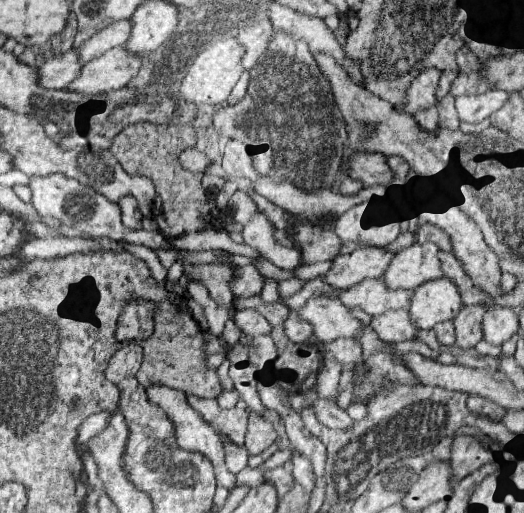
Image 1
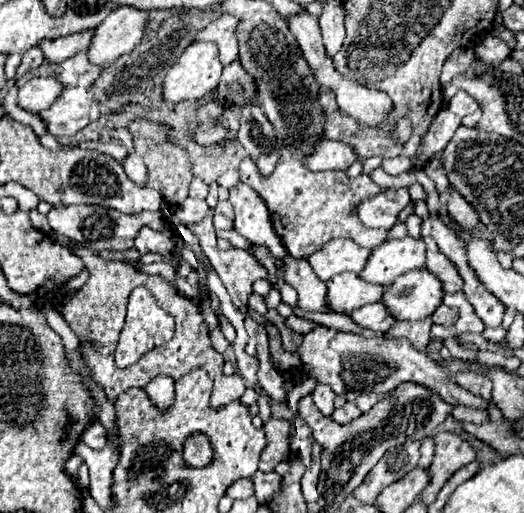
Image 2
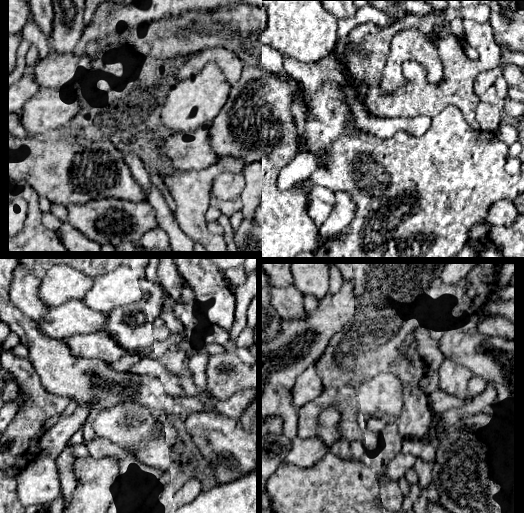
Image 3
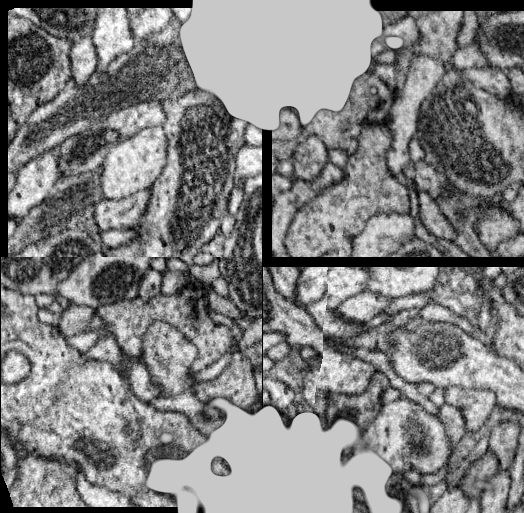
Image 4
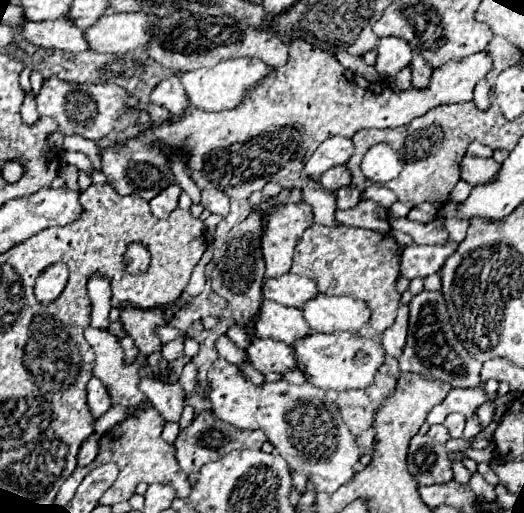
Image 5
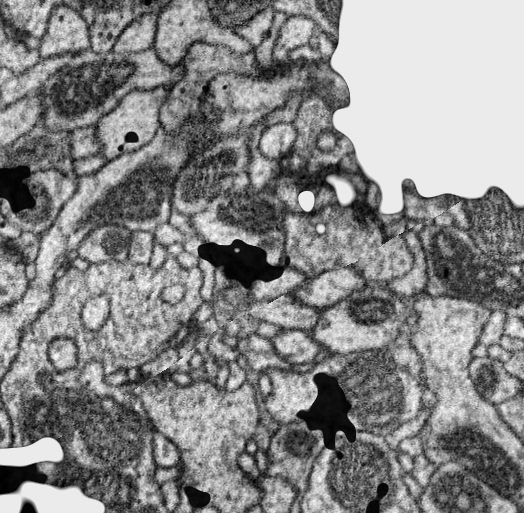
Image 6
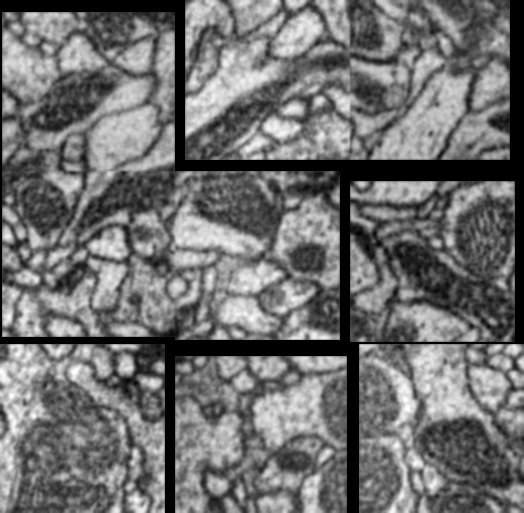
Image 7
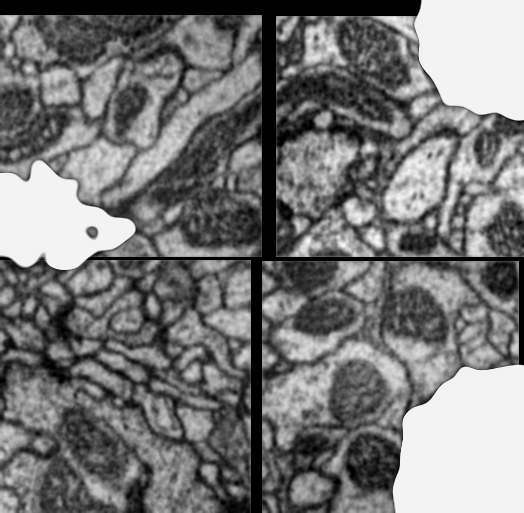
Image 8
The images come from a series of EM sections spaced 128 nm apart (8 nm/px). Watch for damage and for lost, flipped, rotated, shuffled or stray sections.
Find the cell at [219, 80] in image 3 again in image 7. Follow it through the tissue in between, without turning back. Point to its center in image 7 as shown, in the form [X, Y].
[118, 138]

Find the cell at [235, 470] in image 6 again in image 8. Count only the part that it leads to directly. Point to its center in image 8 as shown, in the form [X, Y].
[176, 503]

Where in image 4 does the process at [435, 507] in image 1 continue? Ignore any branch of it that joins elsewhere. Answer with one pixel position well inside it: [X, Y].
[493, 506]

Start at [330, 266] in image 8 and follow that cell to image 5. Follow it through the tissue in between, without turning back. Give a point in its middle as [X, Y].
[355, 262]

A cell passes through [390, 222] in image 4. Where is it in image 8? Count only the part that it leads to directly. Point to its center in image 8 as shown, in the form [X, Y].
[278, 306]

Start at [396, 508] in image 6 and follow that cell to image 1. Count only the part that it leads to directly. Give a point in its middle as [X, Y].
[303, 473]

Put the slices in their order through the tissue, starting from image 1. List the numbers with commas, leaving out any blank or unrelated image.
1, 2, 3, 4, 5, 6, 7, 8

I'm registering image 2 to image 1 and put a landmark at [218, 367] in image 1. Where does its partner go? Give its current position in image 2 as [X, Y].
[225, 380]

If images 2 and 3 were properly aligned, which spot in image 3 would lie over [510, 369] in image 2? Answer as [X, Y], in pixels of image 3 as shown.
[247, 374]

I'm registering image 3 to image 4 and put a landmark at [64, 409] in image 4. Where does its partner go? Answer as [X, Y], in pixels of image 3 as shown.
[287, 78]

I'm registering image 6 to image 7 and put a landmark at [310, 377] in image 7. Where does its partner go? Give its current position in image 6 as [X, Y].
[321, 359]

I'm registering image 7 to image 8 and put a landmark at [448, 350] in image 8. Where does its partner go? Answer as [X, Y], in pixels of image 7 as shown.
[453, 367]

